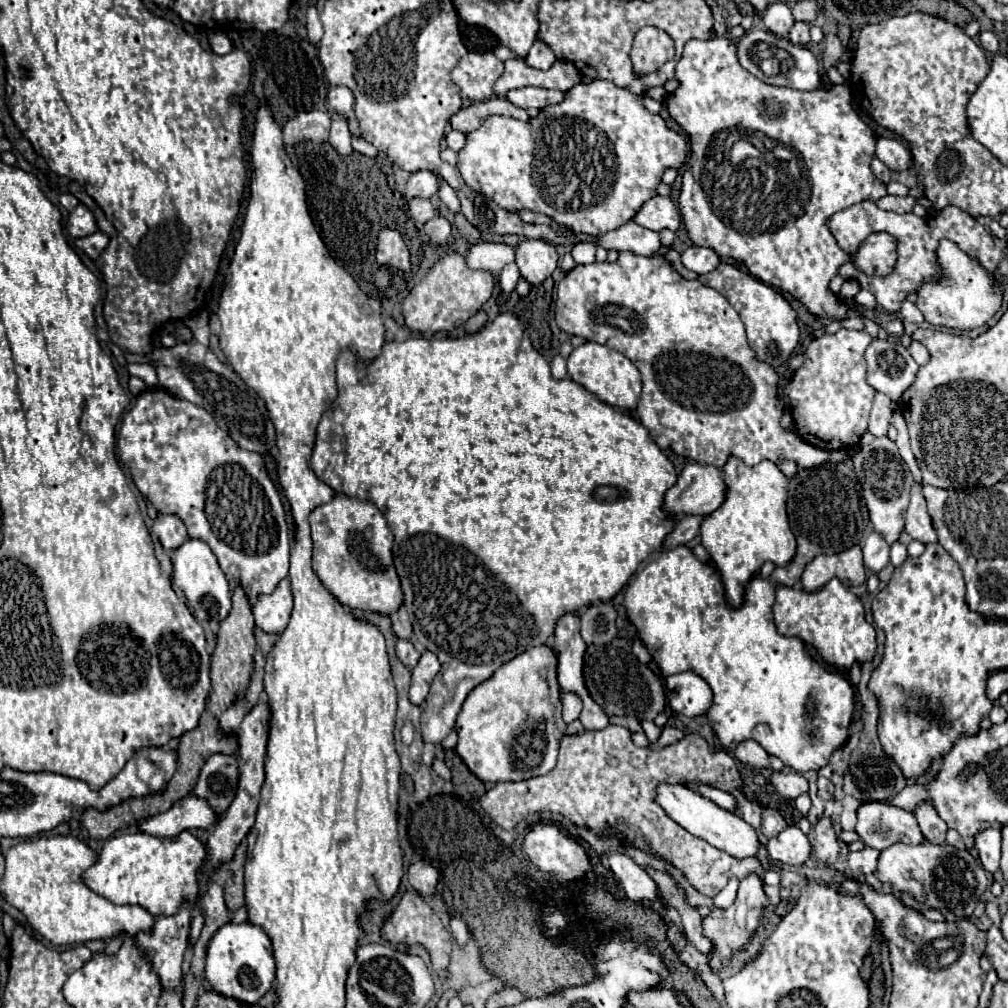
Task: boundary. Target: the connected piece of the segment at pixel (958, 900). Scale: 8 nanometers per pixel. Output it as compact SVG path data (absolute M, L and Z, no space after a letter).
M923 841L915 847L905 843L895 843L881 851L877 877L883 883L889 883L893 891L907 893L915 901L925 903L941 911L943 915L953 915L957 919L973 919L975 905L983 891L987 889L987 873L969 851L955 849L953 845L937 845Z

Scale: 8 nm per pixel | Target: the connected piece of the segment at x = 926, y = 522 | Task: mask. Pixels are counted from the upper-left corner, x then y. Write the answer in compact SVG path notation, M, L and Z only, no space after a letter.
M921 487L911 489L911 503L905 511L905 531L921 543L933 543L937 541L935 529L931 525L931 517L925 507L925 499L921 495Z

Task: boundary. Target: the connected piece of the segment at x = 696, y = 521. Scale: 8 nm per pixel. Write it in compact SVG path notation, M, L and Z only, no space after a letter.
M687 515L687 517L683 517L683 519L677 523L677 527L671 531L671 535L669 535L669 539L665 541L663 549L673 549L673 547L677 547L677 545L689 543L689 541L699 533L699 527L701 527L703 519L705 519L703 515Z

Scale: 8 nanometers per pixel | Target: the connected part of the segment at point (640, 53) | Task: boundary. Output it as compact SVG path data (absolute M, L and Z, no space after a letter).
M643 27L635 35L635 43L631 49L631 61L637 73L651 73L657 71L663 63L675 57L673 39L657 29L657 27Z

